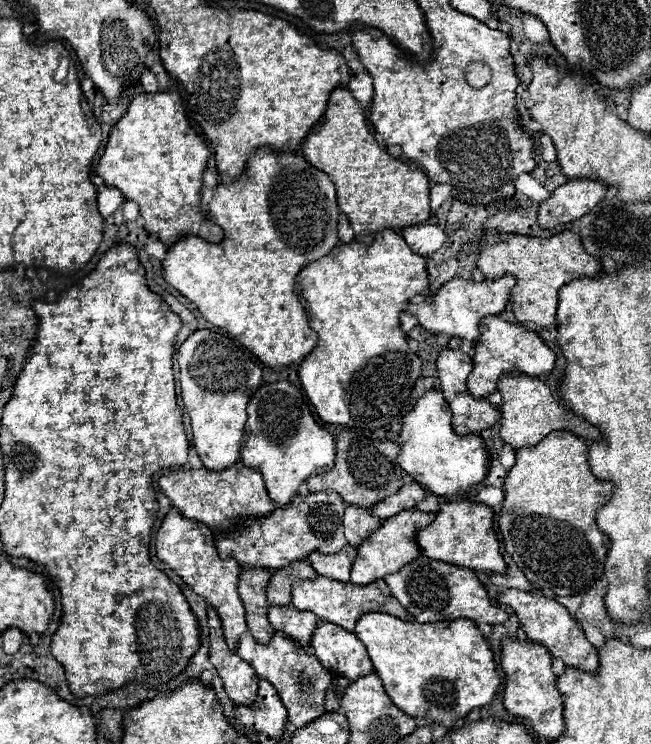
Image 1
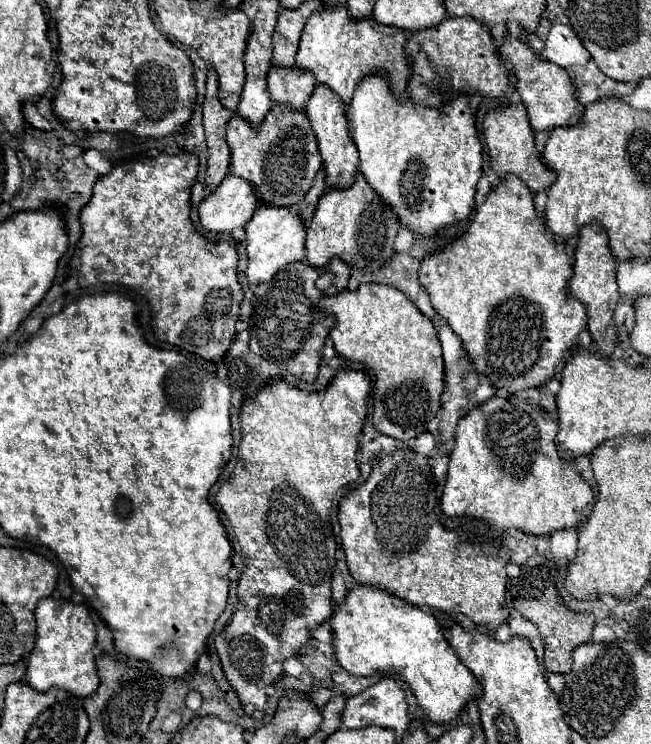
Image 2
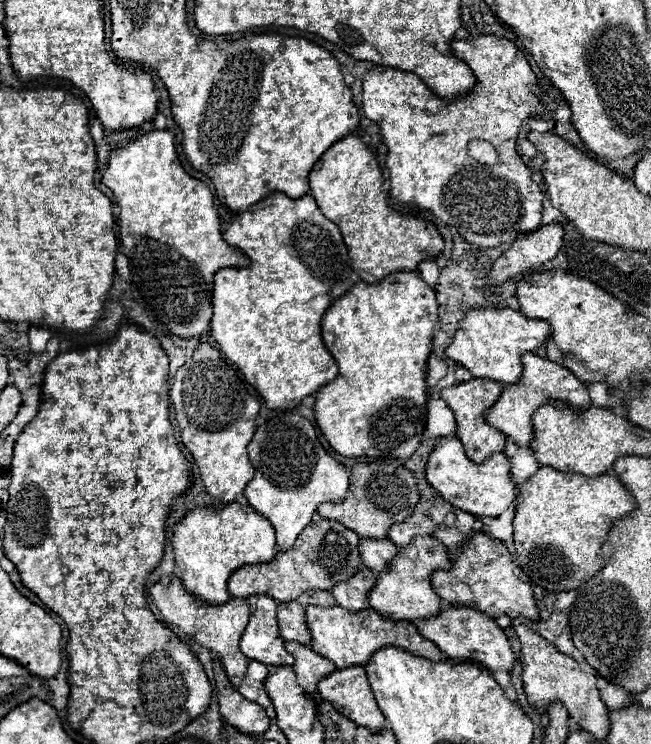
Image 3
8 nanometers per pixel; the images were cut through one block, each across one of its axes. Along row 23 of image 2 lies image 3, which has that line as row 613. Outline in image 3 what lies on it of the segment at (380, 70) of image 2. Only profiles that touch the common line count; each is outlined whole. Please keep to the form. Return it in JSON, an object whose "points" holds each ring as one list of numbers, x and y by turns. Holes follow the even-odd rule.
{"points":[[308,606,306,610,308,628,312,632,312,650,336,664,336,668,348,668,348,666,366,666,372,654,380,648,394,646,402,648,414,656,422,656,428,660,444,660,446,656,430,642,426,640,410,622,396,622,388,620,376,610,360,610,360,612,348,612,340,606,320,608,320,606]]}

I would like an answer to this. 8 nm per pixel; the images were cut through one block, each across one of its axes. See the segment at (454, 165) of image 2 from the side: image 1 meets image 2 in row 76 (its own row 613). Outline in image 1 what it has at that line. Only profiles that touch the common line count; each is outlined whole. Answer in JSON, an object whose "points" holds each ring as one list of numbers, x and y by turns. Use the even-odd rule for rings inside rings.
{"points":[[370,612,360,616,354,634,366,646,388,696,408,716,422,716,452,728,474,708,494,702,500,684,496,662,486,638,468,618,418,624,384,612]]}

